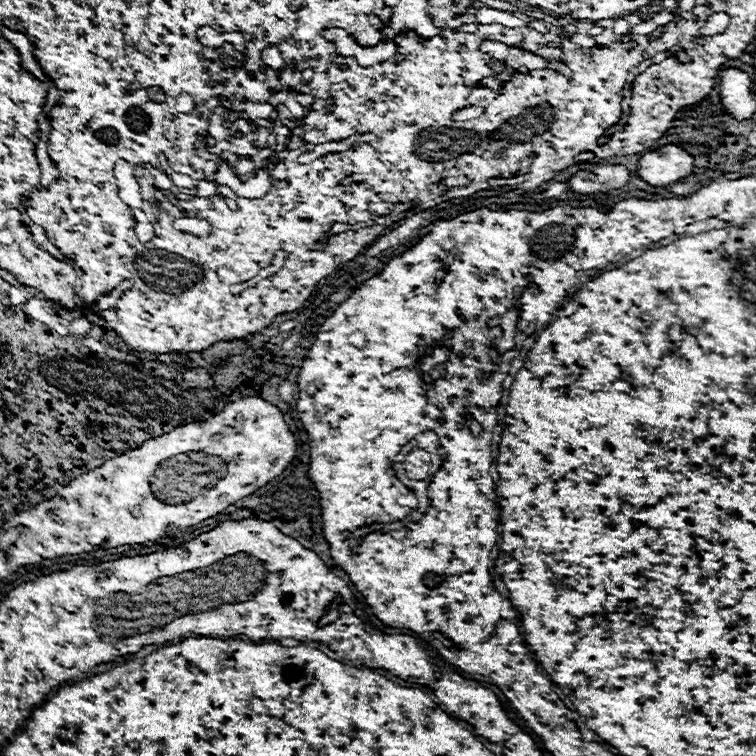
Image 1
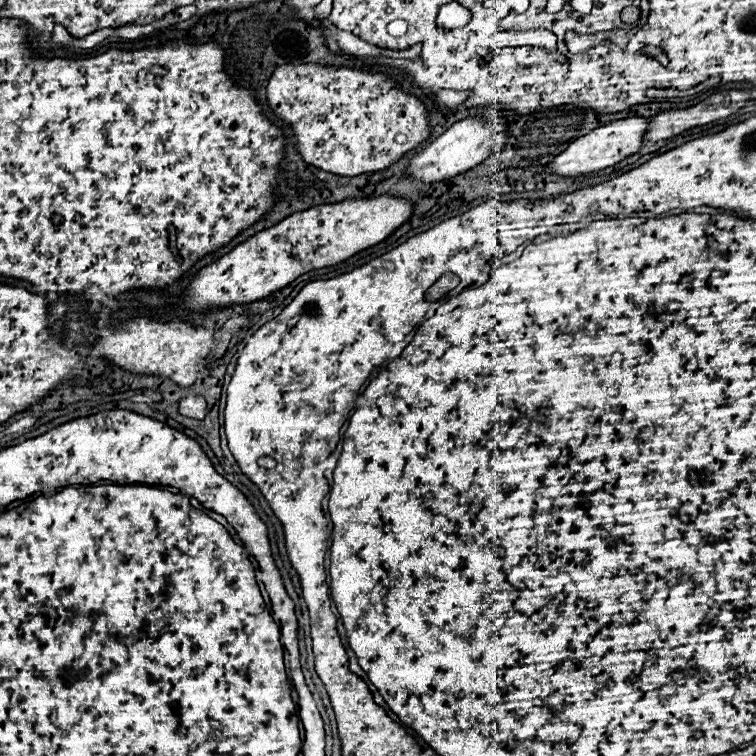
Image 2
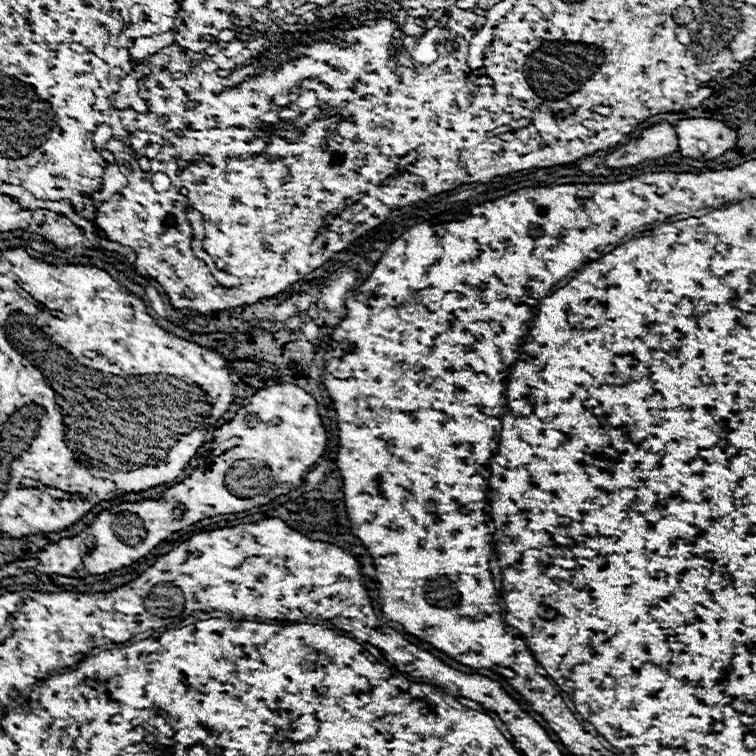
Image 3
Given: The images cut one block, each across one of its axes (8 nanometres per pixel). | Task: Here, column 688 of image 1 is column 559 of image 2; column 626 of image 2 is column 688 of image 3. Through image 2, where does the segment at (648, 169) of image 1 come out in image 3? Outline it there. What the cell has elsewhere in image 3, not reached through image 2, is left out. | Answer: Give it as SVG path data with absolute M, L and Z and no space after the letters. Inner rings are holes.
M686 118L676 122L678 150L694 160L712 160L736 146L738 134L720 120Z

